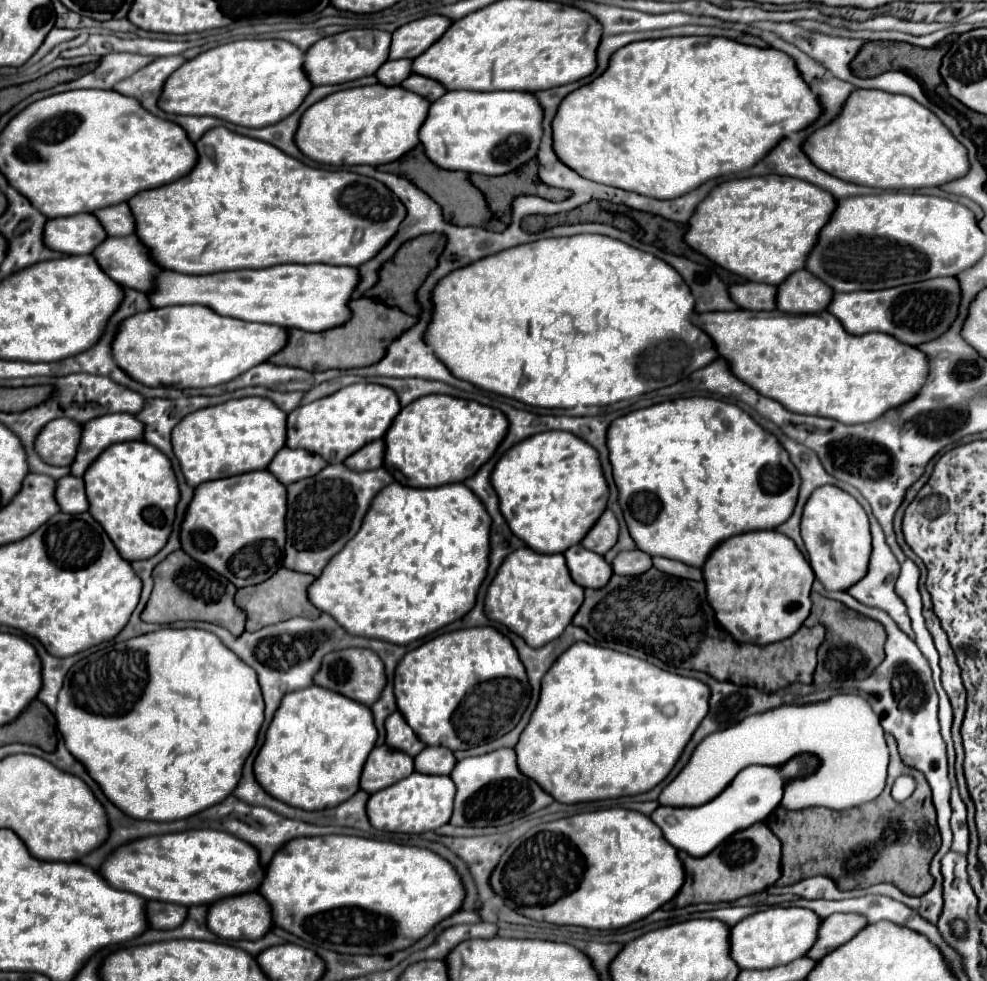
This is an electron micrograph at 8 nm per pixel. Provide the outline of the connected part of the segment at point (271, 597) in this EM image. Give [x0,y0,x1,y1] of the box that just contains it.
[235,567,321,631]

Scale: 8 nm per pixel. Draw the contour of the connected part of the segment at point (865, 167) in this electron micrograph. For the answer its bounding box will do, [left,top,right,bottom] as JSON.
[803,89,971,191]

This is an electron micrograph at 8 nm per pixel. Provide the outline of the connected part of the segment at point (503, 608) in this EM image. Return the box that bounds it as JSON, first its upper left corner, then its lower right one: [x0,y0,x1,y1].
[485,547,583,647]

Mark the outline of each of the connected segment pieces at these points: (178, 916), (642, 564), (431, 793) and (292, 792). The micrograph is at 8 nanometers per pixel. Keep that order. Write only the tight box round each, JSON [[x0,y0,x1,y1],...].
[[147,901,187,929],[613,549,653,575],[367,773,455,833],[255,685,379,811]]

